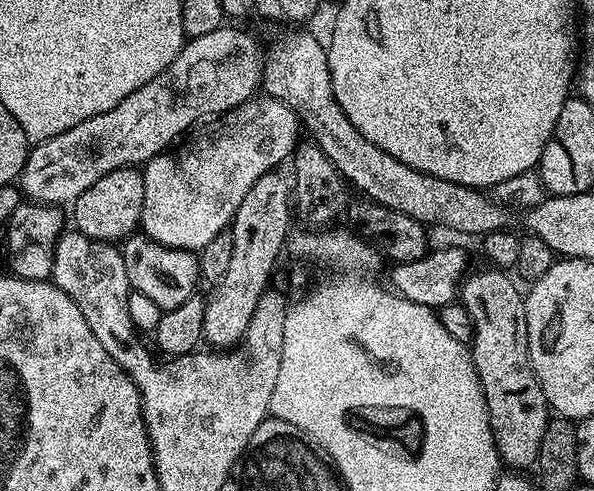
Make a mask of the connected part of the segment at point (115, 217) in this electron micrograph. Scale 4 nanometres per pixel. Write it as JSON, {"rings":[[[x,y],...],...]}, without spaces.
{"rings":[[[120,166],[115,172],[107,172],[107,176],[95,180],[87,192],[80,194],[71,203],[71,222],[83,236],[91,236],[100,242],[116,243],[130,237],[140,227],[142,212],[141,170],[136,166]]]}

